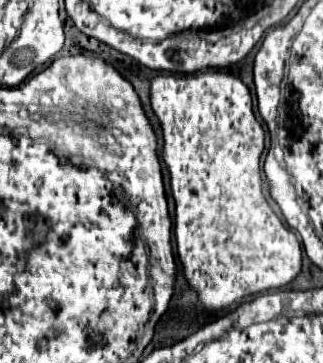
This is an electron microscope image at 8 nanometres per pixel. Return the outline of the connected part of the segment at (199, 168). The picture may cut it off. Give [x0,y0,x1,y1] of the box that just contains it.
[150,71,302,309]

